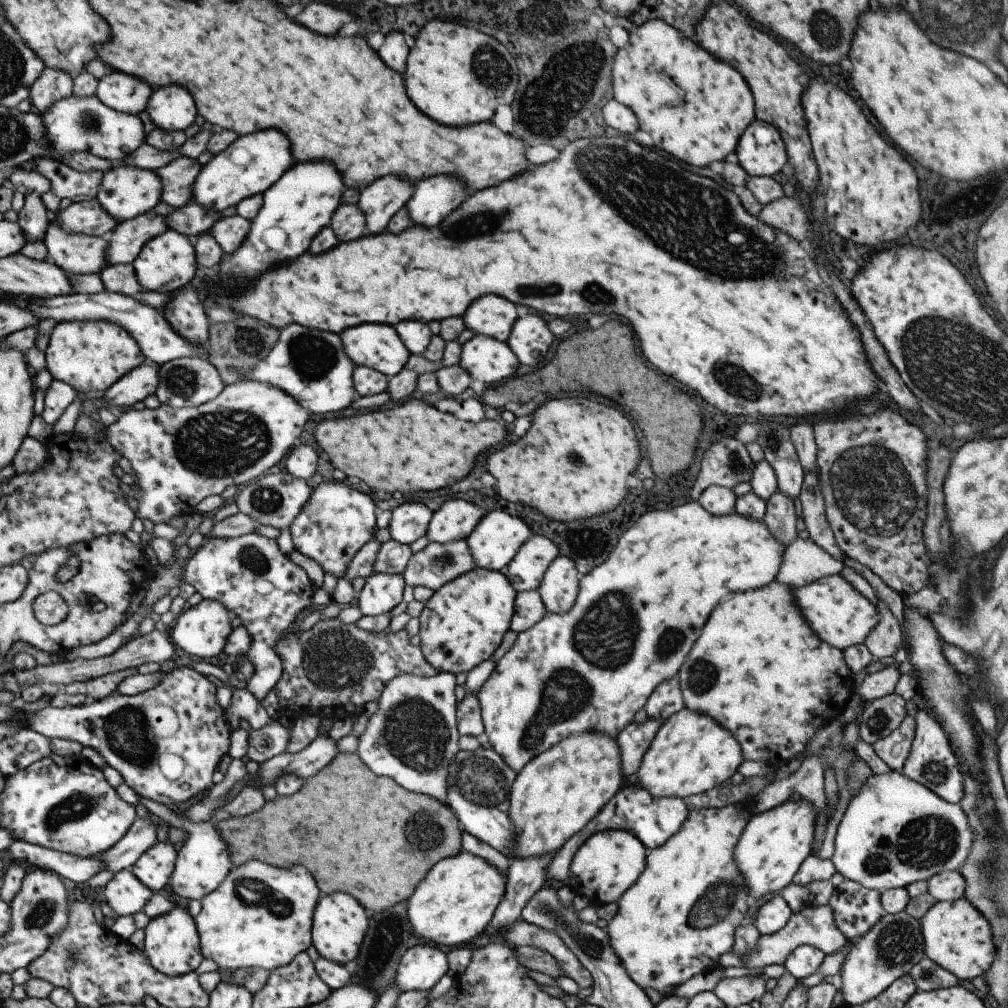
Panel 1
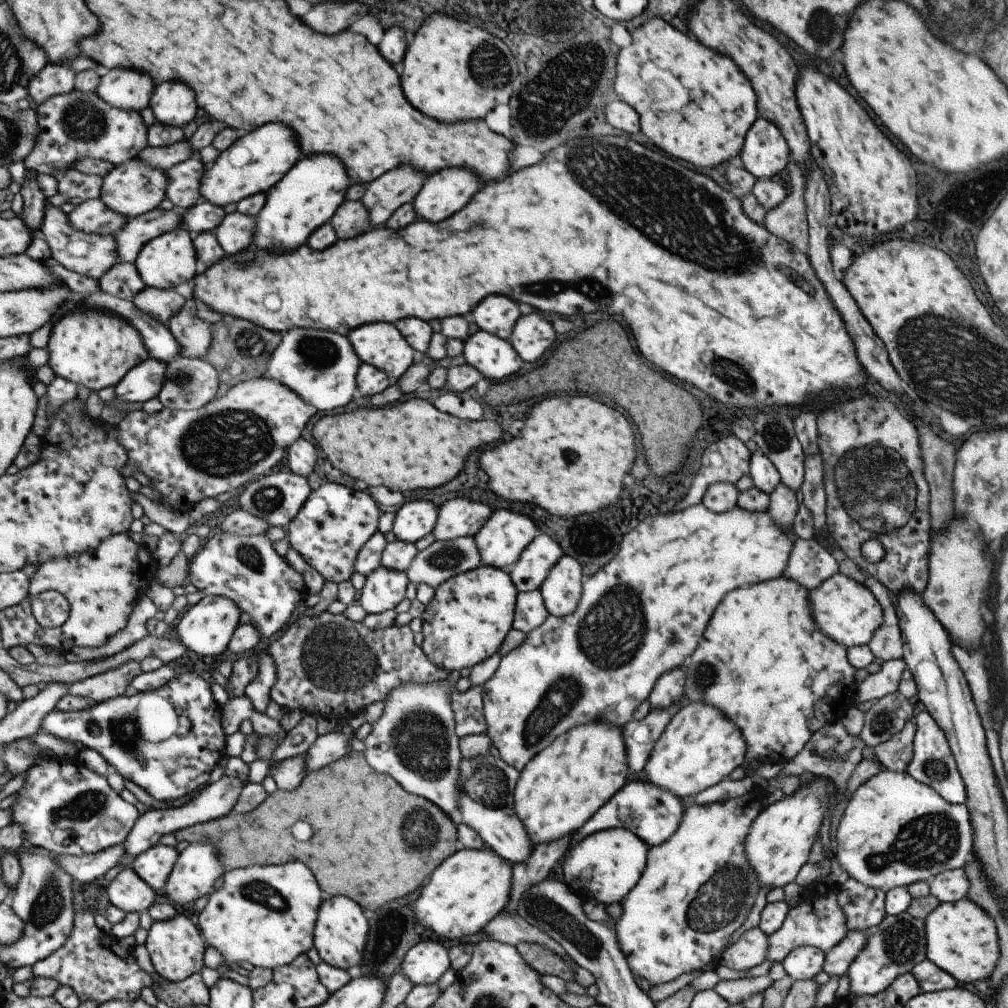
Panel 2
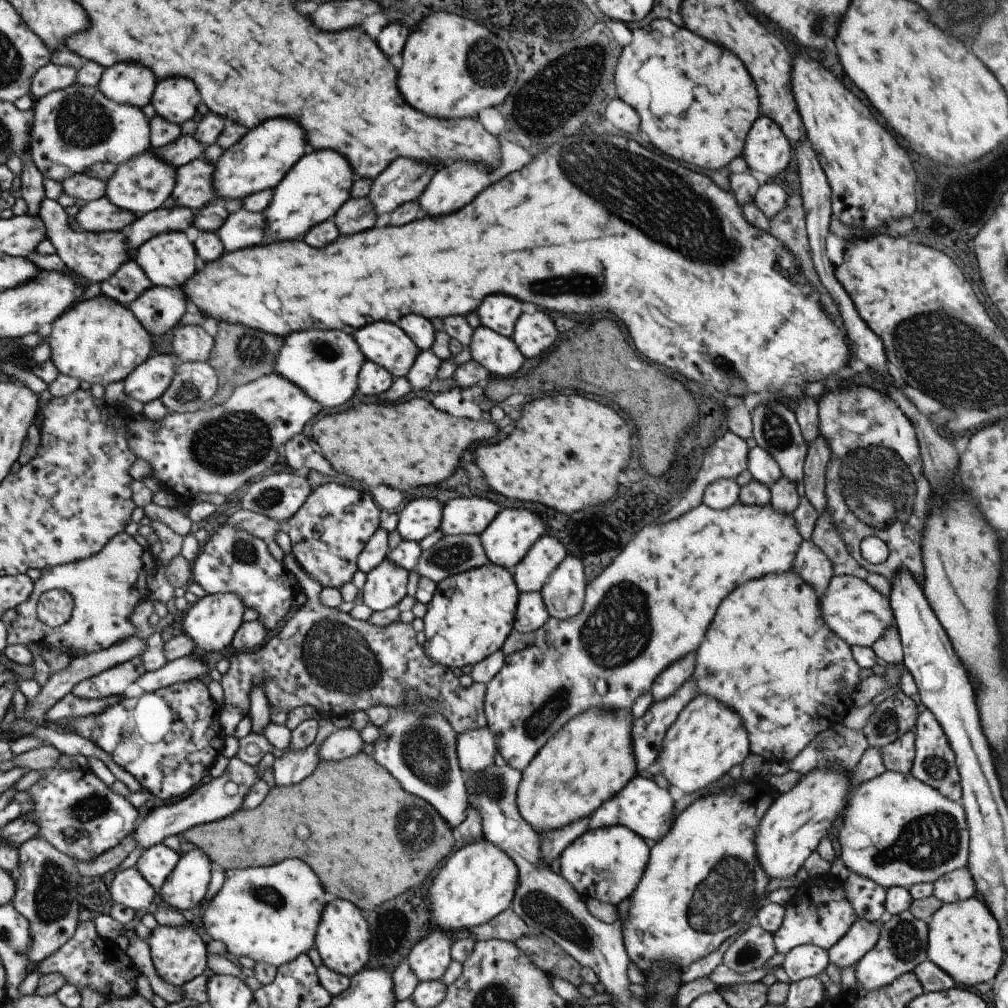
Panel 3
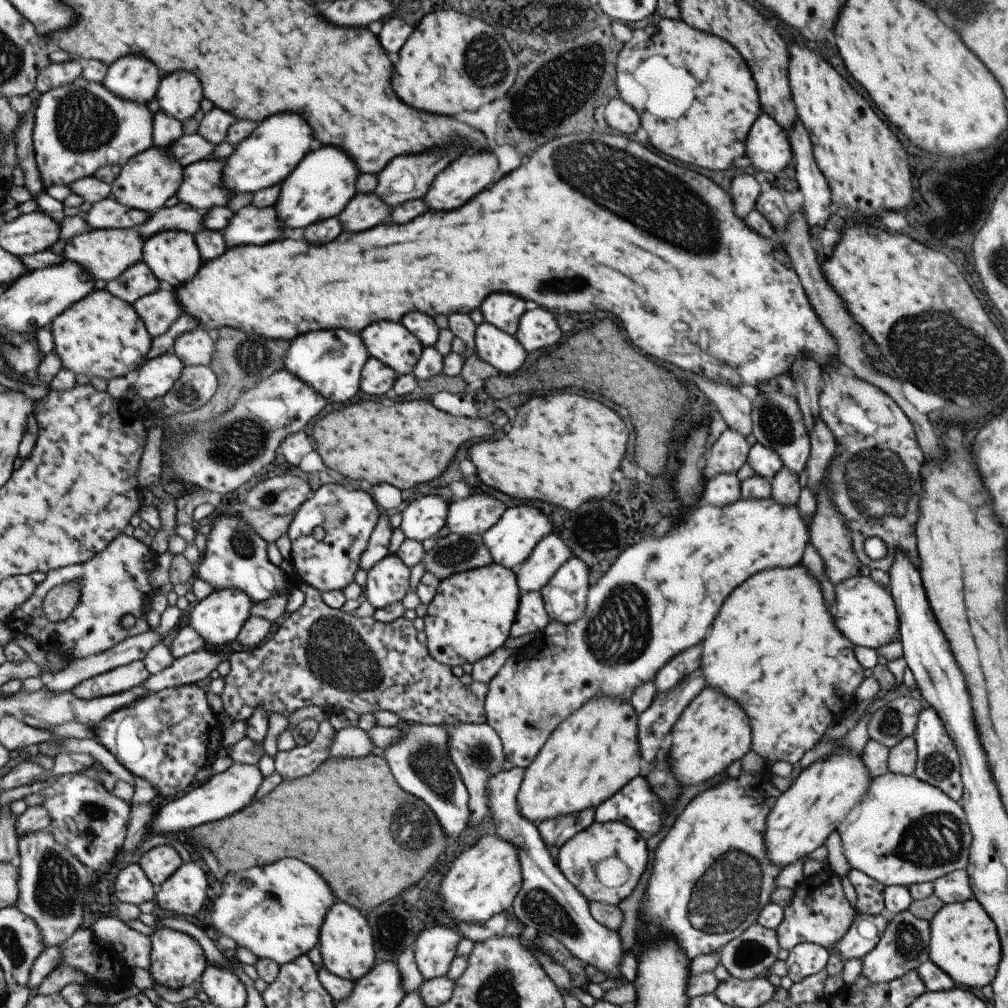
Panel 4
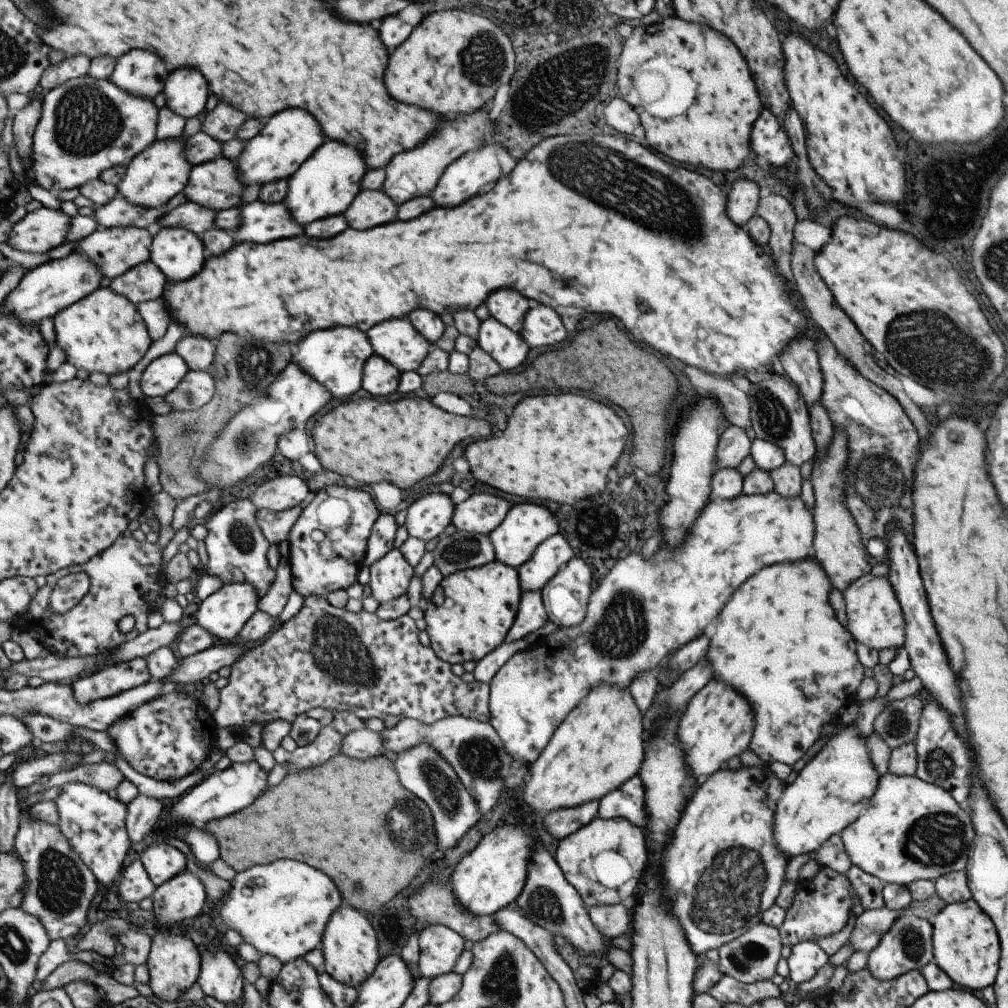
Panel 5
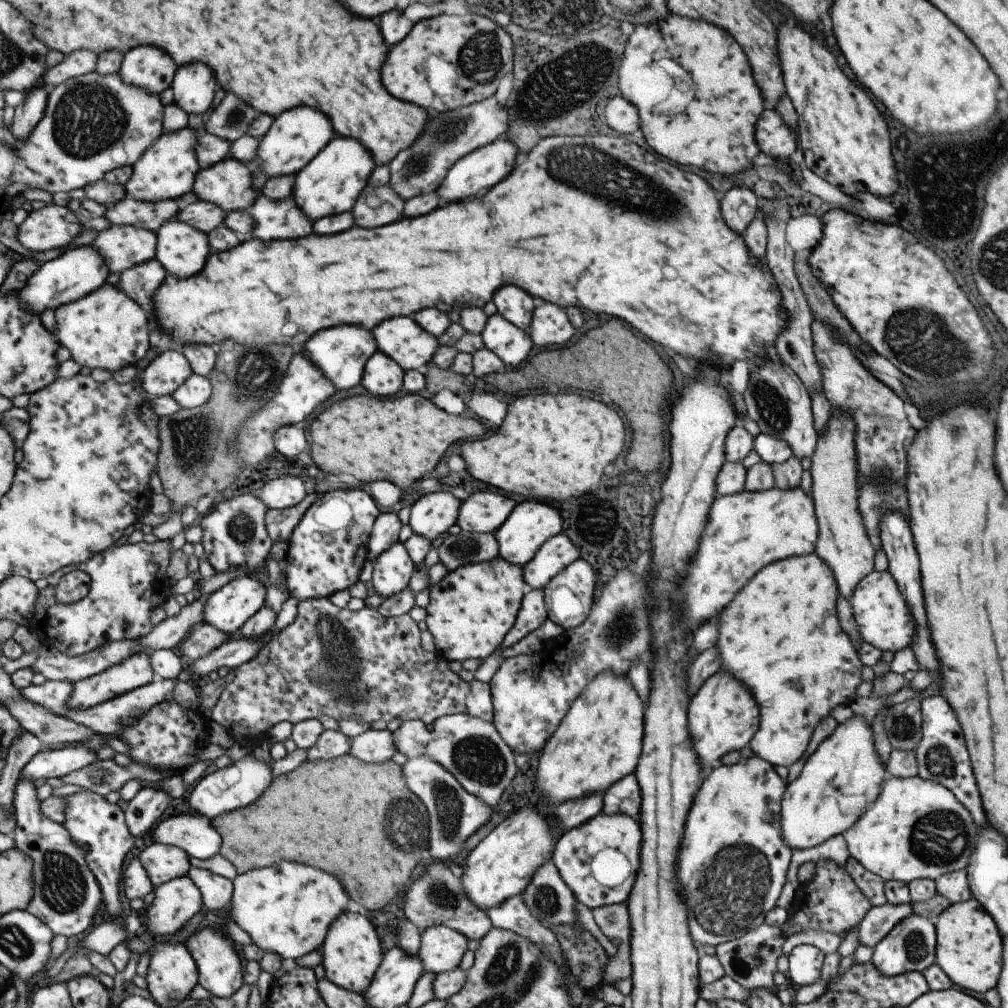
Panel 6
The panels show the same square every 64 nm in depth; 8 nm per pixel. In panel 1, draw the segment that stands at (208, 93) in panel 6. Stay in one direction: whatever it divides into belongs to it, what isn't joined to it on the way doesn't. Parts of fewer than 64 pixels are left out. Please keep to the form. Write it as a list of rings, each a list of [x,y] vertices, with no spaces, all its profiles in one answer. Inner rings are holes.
[[[163,85],[149,95],[146,112],[162,131],[183,131],[195,120],[195,104],[185,88]]]

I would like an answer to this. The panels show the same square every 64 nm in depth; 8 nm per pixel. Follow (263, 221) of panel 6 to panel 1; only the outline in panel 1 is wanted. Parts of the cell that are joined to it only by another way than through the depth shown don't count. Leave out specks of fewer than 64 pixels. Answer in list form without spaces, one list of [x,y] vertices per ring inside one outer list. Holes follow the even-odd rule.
[[[235,214],[219,218],[209,232],[213,235],[215,242],[221,247],[223,254],[229,256],[246,239],[249,229],[250,221]]]

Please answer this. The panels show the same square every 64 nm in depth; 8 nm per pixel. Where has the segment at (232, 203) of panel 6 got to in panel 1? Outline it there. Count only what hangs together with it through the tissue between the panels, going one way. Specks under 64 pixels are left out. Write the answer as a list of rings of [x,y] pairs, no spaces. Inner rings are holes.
[[[179,157],[158,168],[155,174],[160,178],[160,200],[174,209],[180,209],[191,202],[191,187],[199,174],[201,165],[195,159]]]

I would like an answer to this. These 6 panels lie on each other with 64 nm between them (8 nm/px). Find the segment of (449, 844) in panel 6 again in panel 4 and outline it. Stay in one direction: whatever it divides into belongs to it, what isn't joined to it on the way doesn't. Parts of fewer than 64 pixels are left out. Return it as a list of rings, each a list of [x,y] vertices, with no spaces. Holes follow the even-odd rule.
[[[411,723],[408,731],[397,742],[388,746],[383,758],[387,761],[397,784],[421,798],[434,812],[447,840],[453,840],[469,823],[468,794],[459,773],[446,749],[447,735],[443,725]]]

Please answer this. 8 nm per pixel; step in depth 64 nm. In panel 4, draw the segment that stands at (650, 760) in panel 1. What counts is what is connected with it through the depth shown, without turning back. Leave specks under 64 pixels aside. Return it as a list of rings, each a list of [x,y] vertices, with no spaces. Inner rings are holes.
[[[703,688],[689,701],[671,730],[671,770],[683,786],[697,786],[719,772],[725,772],[729,763],[738,761],[750,749],[750,720],[736,703],[715,692],[715,688]]]

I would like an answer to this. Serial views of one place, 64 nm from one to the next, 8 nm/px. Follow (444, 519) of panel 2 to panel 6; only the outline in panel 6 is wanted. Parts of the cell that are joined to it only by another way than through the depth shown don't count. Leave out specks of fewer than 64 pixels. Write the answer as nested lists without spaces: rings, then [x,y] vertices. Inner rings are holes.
[[[476,491],[461,502],[456,524],[461,531],[493,533],[497,530],[516,503],[497,492]]]

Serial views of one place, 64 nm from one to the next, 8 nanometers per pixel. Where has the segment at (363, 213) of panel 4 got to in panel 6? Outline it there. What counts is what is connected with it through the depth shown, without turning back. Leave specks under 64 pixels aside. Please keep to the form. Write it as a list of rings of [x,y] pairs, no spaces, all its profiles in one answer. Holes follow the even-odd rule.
[[[367,185],[355,199],[350,213],[353,224],[361,228],[377,228],[399,220],[404,200],[389,185]]]

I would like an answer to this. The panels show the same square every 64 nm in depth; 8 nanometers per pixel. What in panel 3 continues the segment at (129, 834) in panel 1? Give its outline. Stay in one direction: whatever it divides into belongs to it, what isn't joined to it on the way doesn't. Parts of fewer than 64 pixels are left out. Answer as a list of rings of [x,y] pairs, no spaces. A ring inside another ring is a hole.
[[[232,757],[227,768],[220,776],[207,778],[197,785],[191,794],[187,794],[181,800],[172,804],[162,804],[149,812],[142,813],[136,818],[134,839],[136,848],[147,848],[151,845],[161,843],[165,836],[178,835],[188,828],[218,821],[219,819],[234,813],[242,805],[244,796],[248,794],[250,788],[259,779],[254,768],[247,765],[247,762]]]

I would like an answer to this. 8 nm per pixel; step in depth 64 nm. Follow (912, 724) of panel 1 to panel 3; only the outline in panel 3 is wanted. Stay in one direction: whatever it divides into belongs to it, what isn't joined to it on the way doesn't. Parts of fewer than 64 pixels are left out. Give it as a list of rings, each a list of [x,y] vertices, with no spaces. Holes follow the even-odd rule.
[[[907,731],[879,749],[887,771],[907,774],[914,759],[914,731]]]

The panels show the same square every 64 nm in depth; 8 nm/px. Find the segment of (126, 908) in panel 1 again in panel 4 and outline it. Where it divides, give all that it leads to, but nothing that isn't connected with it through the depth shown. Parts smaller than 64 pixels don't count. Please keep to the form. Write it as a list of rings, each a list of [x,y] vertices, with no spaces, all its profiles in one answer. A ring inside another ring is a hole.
[[[137,863],[125,864],[114,880],[114,895],[118,902],[135,906],[151,900],[155,889]]]

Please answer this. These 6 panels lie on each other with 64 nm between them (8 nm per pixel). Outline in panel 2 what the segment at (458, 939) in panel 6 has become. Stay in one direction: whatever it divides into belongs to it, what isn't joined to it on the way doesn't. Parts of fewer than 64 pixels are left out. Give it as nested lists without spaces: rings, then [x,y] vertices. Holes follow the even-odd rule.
[[[431,936],[417,942],[404,954],[400,968],[412,986],[437,983],[439,976],[450,968],[445,943]]]

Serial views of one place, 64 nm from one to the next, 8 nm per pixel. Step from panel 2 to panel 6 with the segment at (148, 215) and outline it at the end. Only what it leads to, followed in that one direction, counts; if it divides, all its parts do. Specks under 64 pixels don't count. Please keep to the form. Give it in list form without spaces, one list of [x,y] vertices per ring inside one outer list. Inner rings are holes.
[[[199,199],[182,207],[173,219],[183,221],[207,234],[221,225],[225,216],[226,211],[220,206]]]

